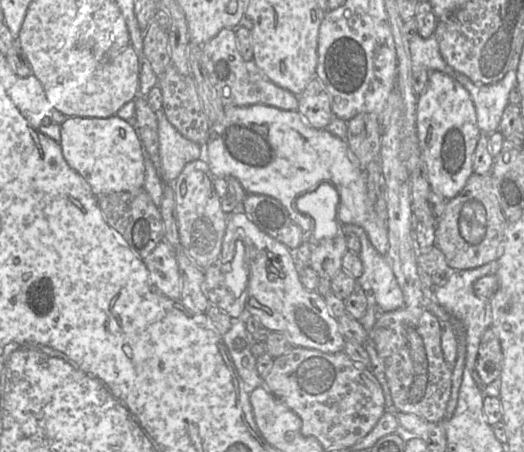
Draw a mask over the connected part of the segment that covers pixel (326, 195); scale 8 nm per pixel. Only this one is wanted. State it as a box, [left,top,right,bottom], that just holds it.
[295,183,342,239]

